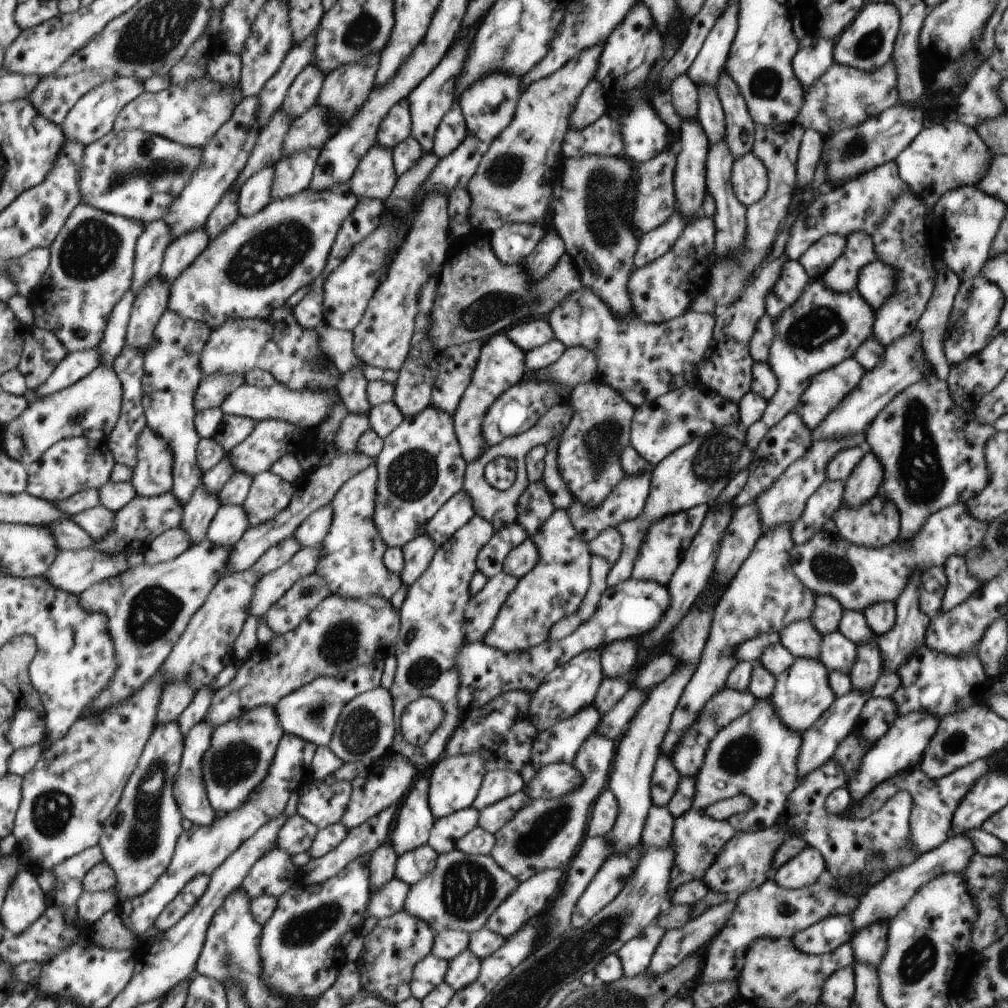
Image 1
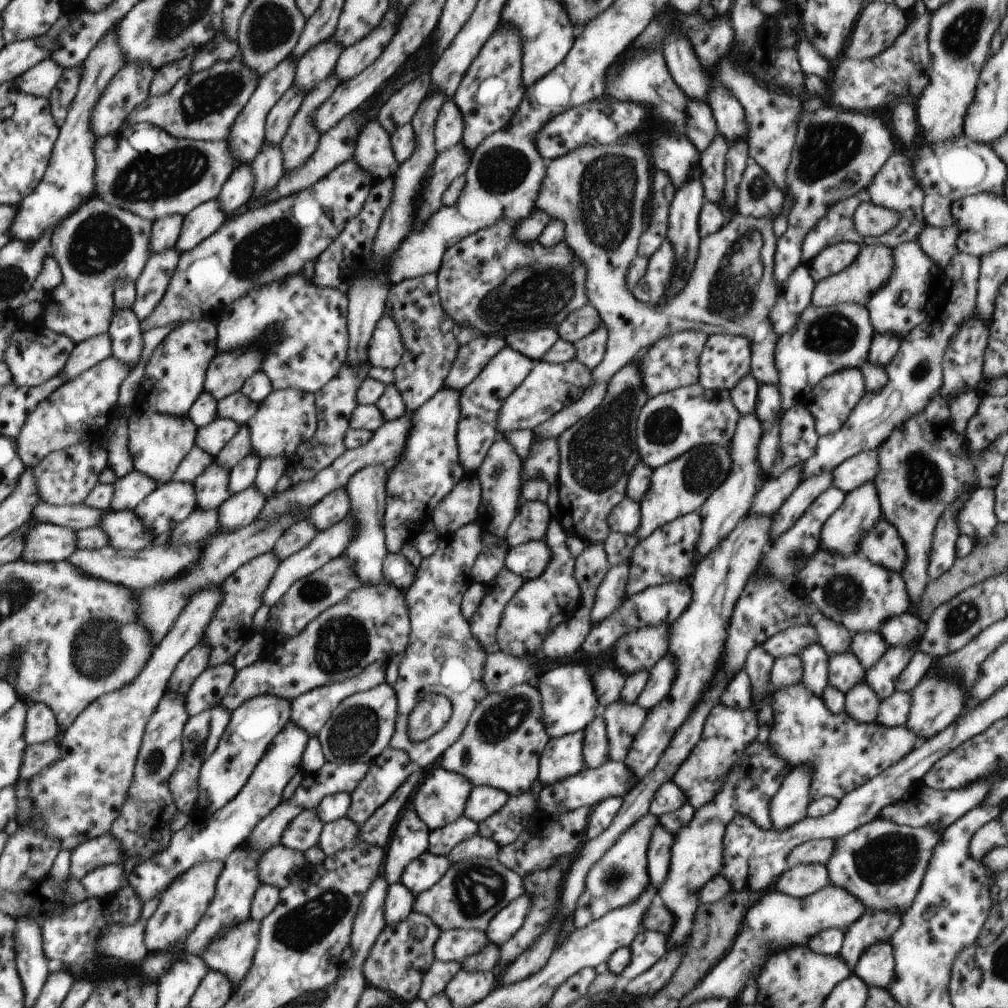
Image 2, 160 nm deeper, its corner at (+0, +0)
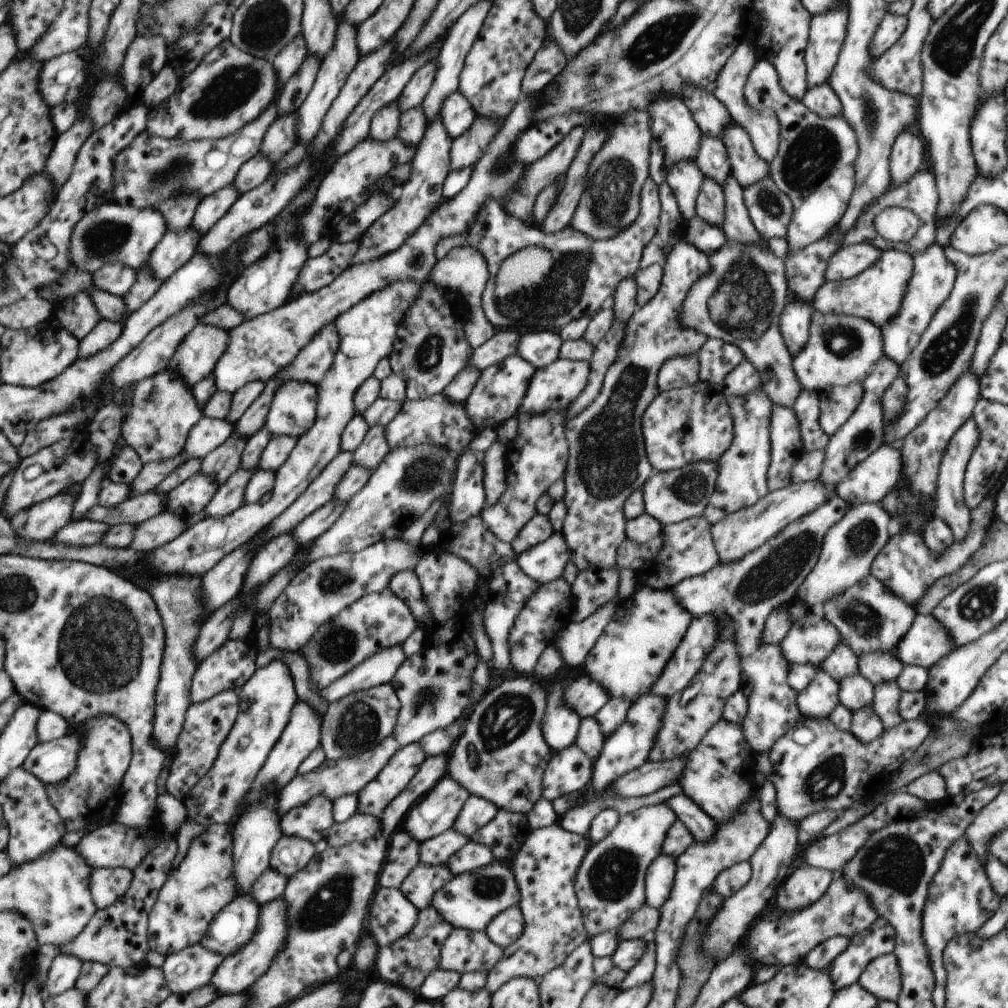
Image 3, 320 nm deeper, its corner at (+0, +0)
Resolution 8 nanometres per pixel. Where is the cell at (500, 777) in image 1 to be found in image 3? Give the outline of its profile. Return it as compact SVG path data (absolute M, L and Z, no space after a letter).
M470 795L458 819L454 822L453 828L471 838L478 828L486 826L498 812L498 806L492 804L490 800Z

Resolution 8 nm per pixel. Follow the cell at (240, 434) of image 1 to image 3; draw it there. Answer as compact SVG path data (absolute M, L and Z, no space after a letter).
M204 415L203 419L191 429L184 454L186 456L196 456L200 460L203 459L212 450L220 447L222 442L228 440L228 436L234 432L234 426L235 424L228 422L228 420Z

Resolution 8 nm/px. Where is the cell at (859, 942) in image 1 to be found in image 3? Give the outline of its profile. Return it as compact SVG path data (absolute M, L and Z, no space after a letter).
M896 954L874 958L864 968L859 984L877 1000L897 1003L901 994L901 973Z

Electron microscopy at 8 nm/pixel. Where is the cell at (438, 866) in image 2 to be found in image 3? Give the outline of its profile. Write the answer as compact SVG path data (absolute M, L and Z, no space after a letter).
M420 862L402 882L399 889L418 908L429 908L432 896L452 880L452 872L446 865L426 866Z

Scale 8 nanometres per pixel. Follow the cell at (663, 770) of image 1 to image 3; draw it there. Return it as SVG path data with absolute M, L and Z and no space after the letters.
M684 794L672 796L670 800L662 802L666 808L672 808L672 812L688 828L694 836L695 842L708 842L716 834L716 823L703 813L696 804Z

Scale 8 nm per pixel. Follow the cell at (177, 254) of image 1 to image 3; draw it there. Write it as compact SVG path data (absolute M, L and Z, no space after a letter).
M231 185L203 198L199 207L196 208L195 219L191 223L191 227L200 234L200 238L204 238L208 230L212 230L212 226L228 213L232 204L240 196L240 192L234 188L234 185Z

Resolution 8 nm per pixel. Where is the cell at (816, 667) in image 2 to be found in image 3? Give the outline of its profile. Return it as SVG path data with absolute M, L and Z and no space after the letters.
M816 667L814 680L797 693L797 706L804 718L829 718L839 704L838 683L826 670Z

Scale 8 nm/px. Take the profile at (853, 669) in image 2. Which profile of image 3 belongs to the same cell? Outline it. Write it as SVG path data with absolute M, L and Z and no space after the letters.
M856 672L838 682L838 697L839 704L854 713L860 708L873 706L874 687L866 676Z

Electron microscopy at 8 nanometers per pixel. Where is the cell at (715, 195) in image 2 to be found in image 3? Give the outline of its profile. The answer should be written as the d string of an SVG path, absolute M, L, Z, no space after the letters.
M704 175L704 182L700 186L700 194L696 198L696 215L712 226L722 227L724 222L724 192L717 184Z

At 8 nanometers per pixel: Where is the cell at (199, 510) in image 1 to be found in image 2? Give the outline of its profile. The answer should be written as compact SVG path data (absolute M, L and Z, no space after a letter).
M212 462L208 468L194 482L195 508L198 510L210 510L219 508L224 504L231 492L228 492L231 470Z

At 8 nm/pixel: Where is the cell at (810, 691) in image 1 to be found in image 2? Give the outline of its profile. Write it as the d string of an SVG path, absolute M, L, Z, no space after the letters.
M800 682L797 685L774 690L773 709L775 721L769 732L767 742L773 752L778 755L792 770L794 767L809 767L812 771L811 785L809 788L810 801L822 797L834 797L836 800L843 799L849 792L856 790L884 769L890 768L907 754L910 754L919 746L919 738L906 726L887 727L883 724L856 722L846 712L832 714L825 707L823 697L813 695Z

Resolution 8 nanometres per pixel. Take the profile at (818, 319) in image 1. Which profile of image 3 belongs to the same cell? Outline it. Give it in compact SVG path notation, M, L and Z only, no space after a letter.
M813 311L810 318L810 336L806 346L792 357L792 370L800 390L824 392L832 386L864 383L876 362L884 355L882 334L876 324L856 316L836 315Z

